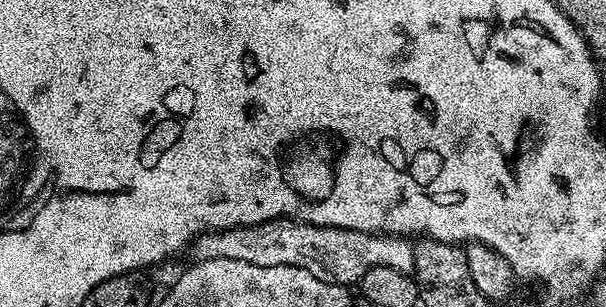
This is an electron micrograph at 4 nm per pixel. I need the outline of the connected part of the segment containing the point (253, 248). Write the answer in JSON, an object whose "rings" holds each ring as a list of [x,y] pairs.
{"rings":[[[272,218],[254,226],[200,234],[192,243],[192,250],[192,257],[198,262],[226,258],[247,260],[247,264],[259,264],[259,268],[303,268],[303,272],[311,272],[311,276],[319,276],[319,280],[346,288],[352,287],[352,282],[353,285],[360,283],[368,270],[376,266],[390,266],[404,274],[413,268],[413,242],[408,237],[316,226],[310,222],[294,222],[291,218]]]}

